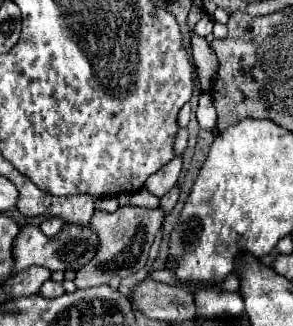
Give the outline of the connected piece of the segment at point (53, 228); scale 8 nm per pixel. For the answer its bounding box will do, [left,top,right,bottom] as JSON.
[40,218,62,238]

